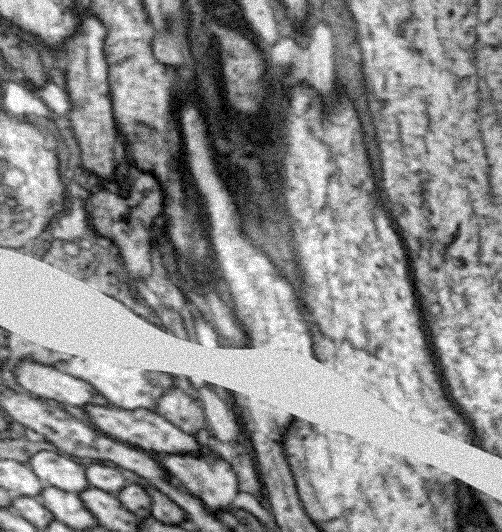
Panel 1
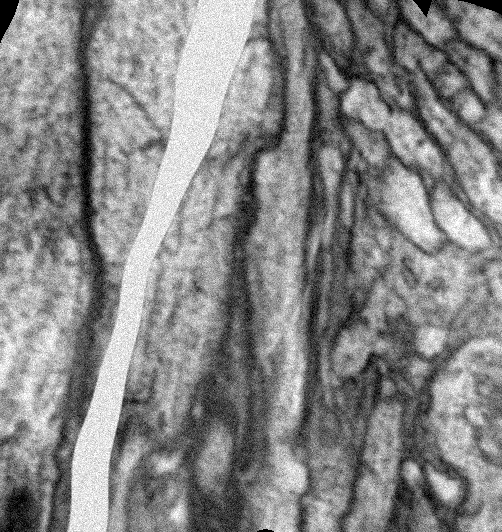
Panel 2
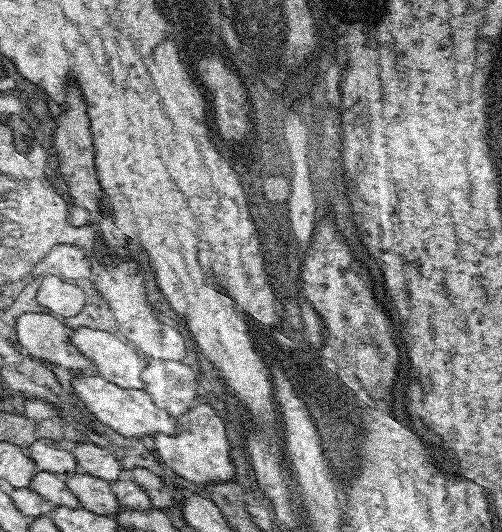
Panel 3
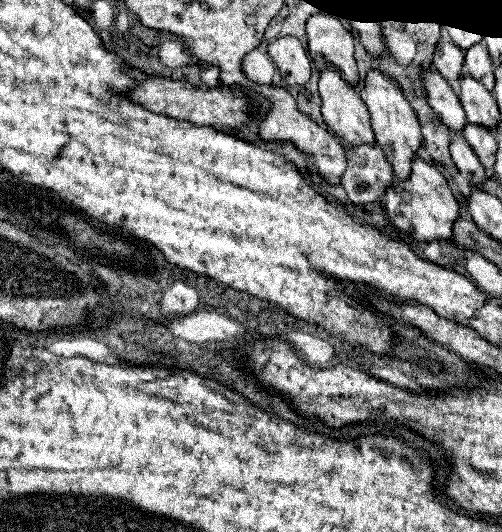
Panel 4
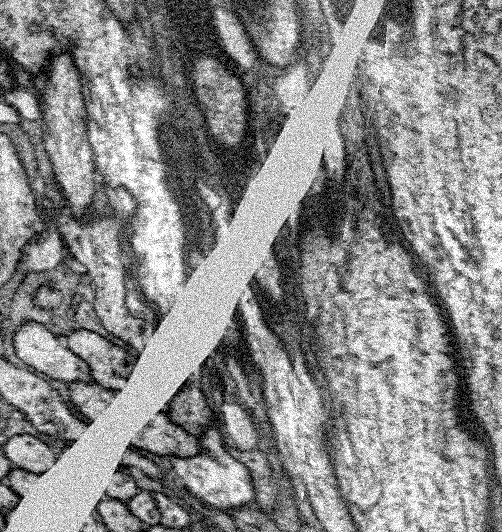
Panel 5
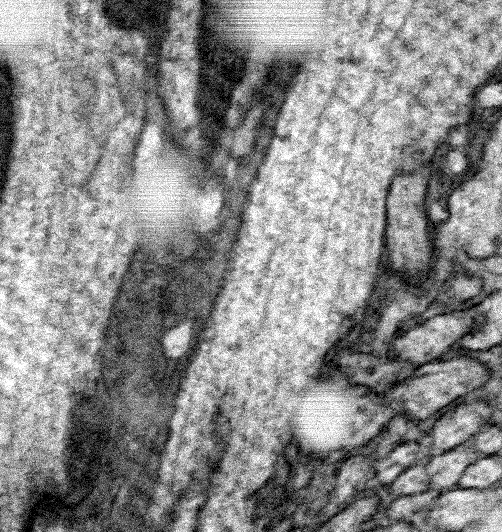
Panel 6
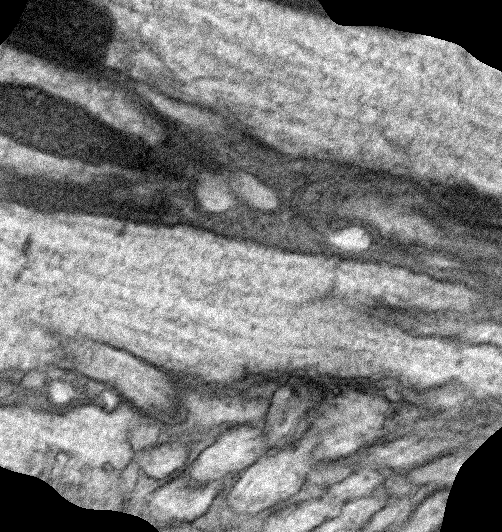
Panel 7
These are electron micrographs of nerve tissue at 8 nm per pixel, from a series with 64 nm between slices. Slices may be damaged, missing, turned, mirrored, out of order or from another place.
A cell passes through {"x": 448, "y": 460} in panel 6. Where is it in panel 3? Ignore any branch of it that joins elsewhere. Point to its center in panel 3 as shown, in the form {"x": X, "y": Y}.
{"x": 95, "y": 495}

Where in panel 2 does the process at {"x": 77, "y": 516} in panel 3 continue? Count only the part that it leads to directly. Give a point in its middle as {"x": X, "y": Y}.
{"x": 476, "y": 21}

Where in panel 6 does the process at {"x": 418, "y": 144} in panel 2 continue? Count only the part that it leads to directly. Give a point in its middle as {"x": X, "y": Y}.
{"x": 435, "y": 385}

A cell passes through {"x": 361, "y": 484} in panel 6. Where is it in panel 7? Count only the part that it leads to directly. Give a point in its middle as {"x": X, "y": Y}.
{"x": 404, "y": 453}

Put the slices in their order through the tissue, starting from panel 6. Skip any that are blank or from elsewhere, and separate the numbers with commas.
6, 7, 4, 3, 5, 1, 2

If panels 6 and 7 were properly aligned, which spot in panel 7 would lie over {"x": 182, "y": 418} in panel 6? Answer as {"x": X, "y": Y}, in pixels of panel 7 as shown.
{"x": 417, "y": 283}

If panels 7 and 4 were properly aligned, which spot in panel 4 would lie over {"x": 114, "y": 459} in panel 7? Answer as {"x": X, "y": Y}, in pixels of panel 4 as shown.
{"x": 251, "y": 29}

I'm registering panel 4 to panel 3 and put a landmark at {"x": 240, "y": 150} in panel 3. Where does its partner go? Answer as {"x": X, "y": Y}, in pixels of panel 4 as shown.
{"x": 144, "y": 260}

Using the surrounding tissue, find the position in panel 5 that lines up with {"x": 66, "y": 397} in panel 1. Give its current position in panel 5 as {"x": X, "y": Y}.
{"x": 69, "y": 378}

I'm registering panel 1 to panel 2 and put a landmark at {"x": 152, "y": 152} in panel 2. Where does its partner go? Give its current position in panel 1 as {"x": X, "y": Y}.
{"x": 373, "y": 342}

